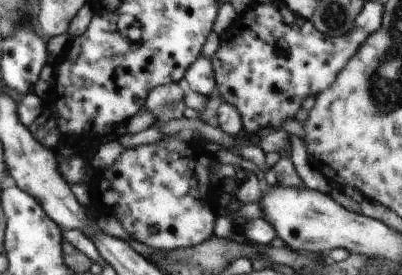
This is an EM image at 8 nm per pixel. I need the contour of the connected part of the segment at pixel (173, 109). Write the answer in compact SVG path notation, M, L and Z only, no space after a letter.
M178 83L152 88L144 100L144 108L148 112L152 112L155 121L161 123L181 118L185 106L182 100L182 90L180 90Z

